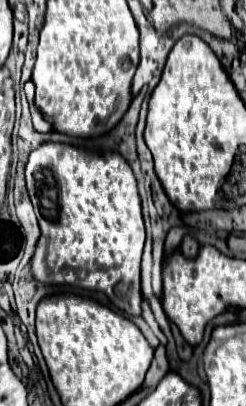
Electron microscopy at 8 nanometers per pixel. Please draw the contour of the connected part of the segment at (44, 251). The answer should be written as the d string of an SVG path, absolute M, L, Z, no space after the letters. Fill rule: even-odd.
M43 143L29 155L25 179L41 229L35 253L31 257L33 279L41 285L57 283L75 285L87 291L101 291L117 309L125 311L127 315L141 315L139 265L145 245L145 225L141 217L141 199L137 193L135 175L129 163L119 153L87 153L73 145ZM69 267L71 273L77 275L77 283L69 283ZM123 279L129 281L129 293L121 299L115 293L115 285Z

